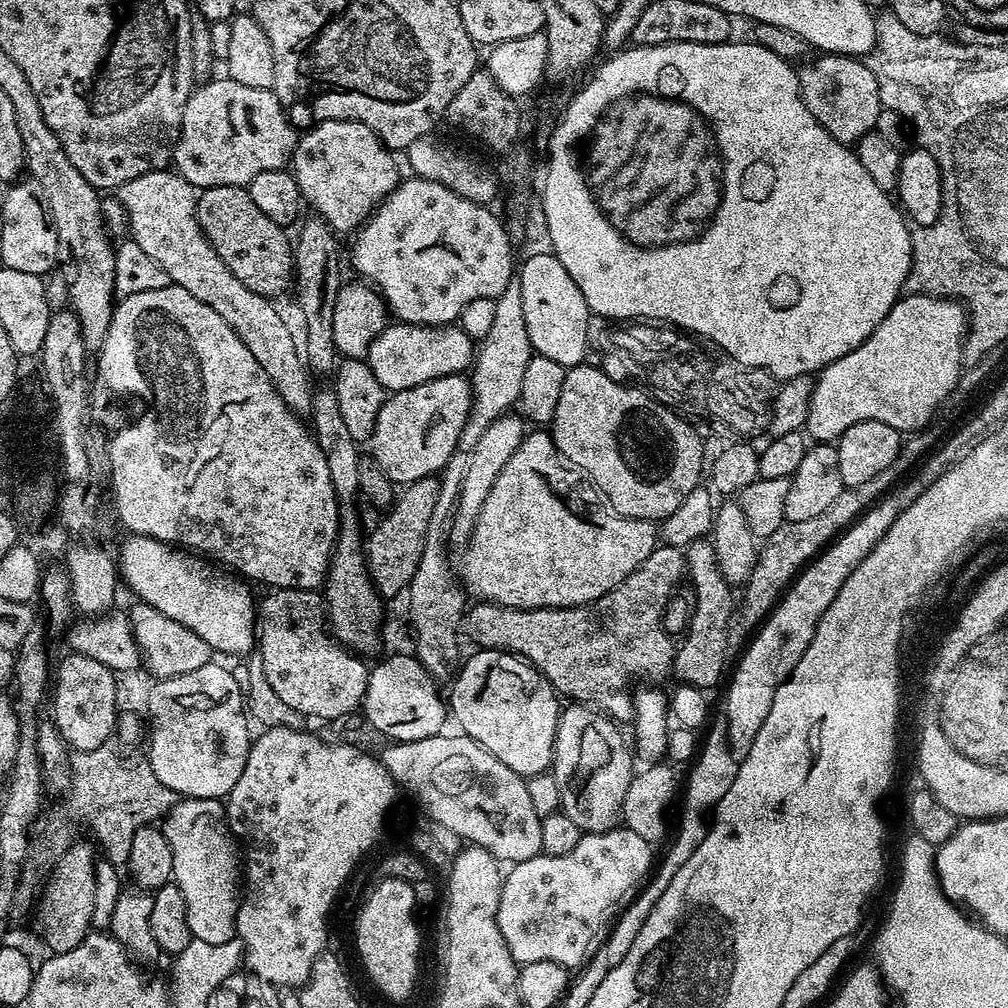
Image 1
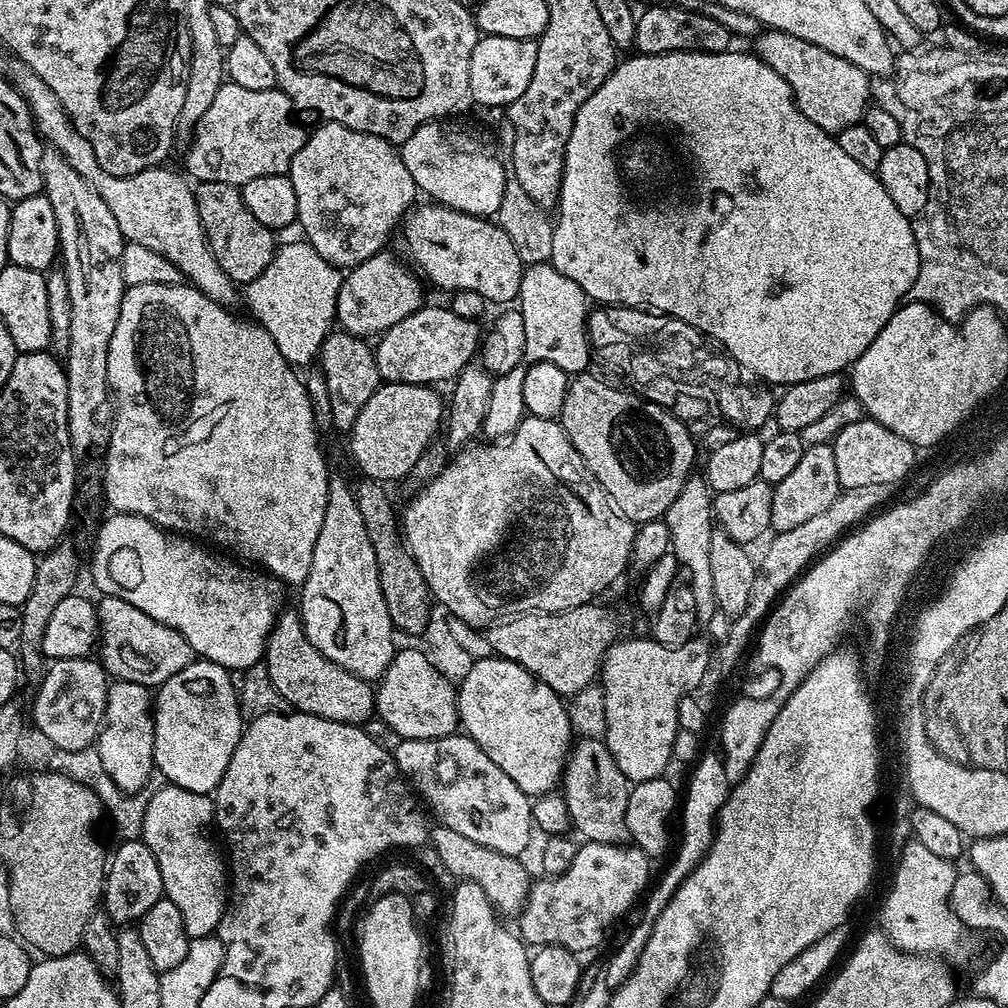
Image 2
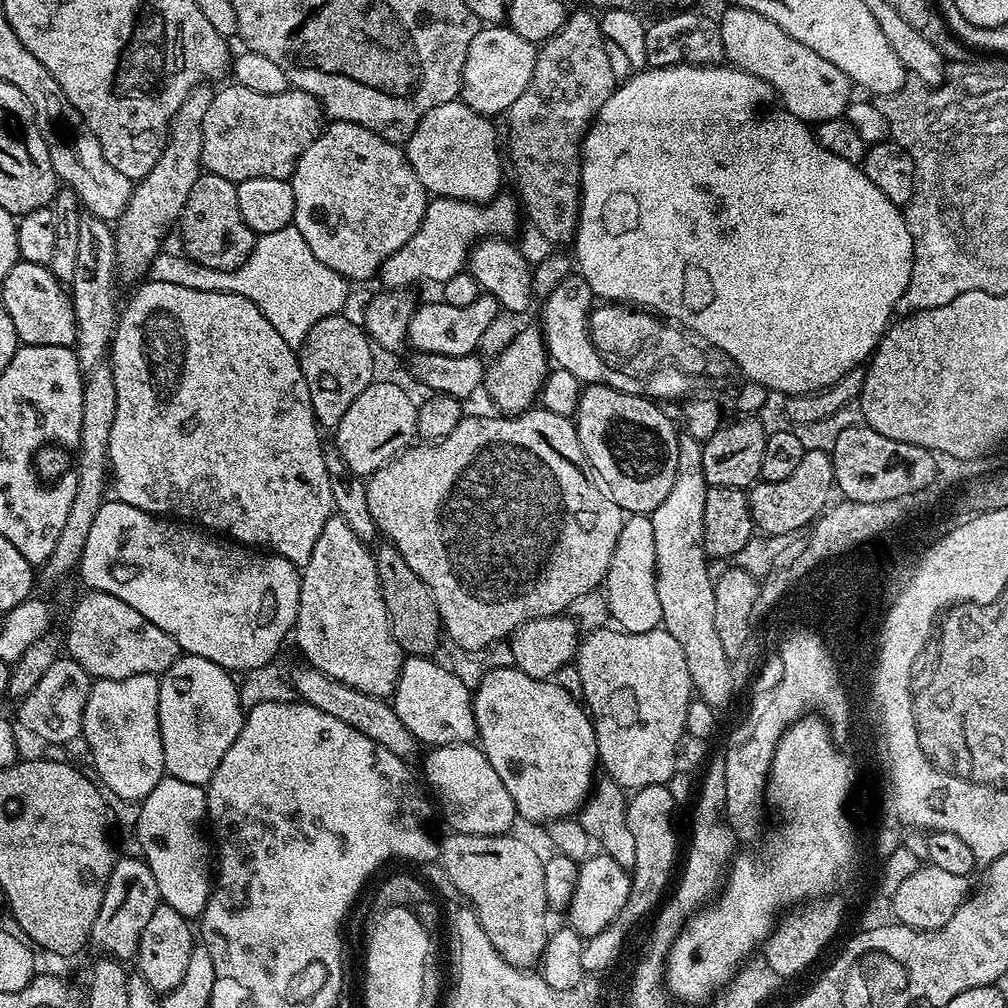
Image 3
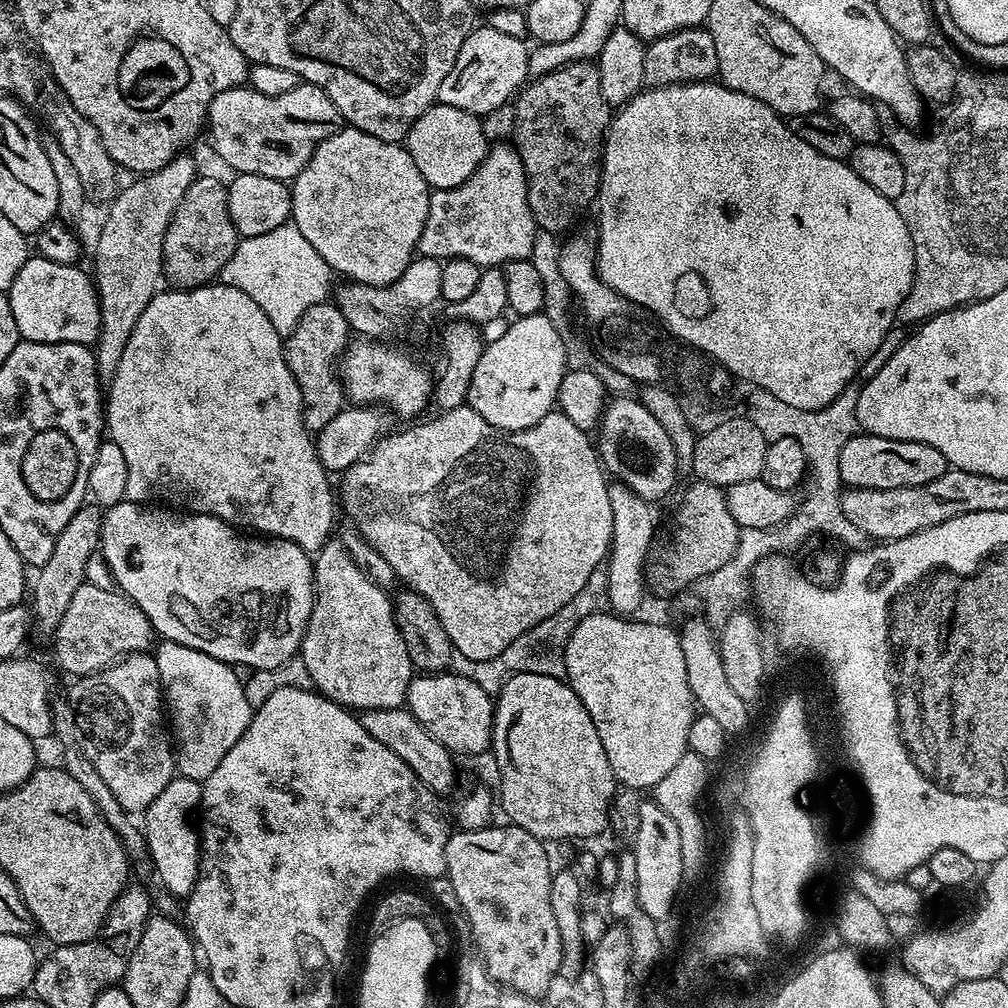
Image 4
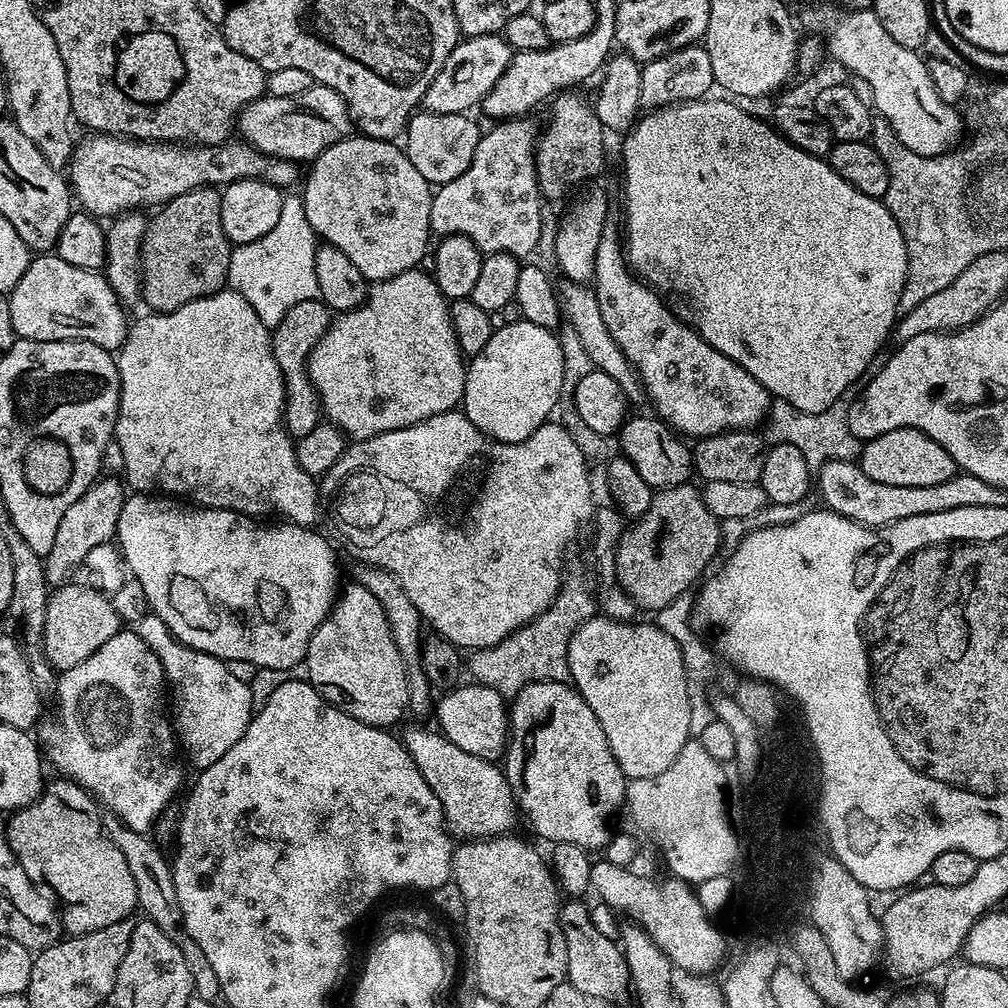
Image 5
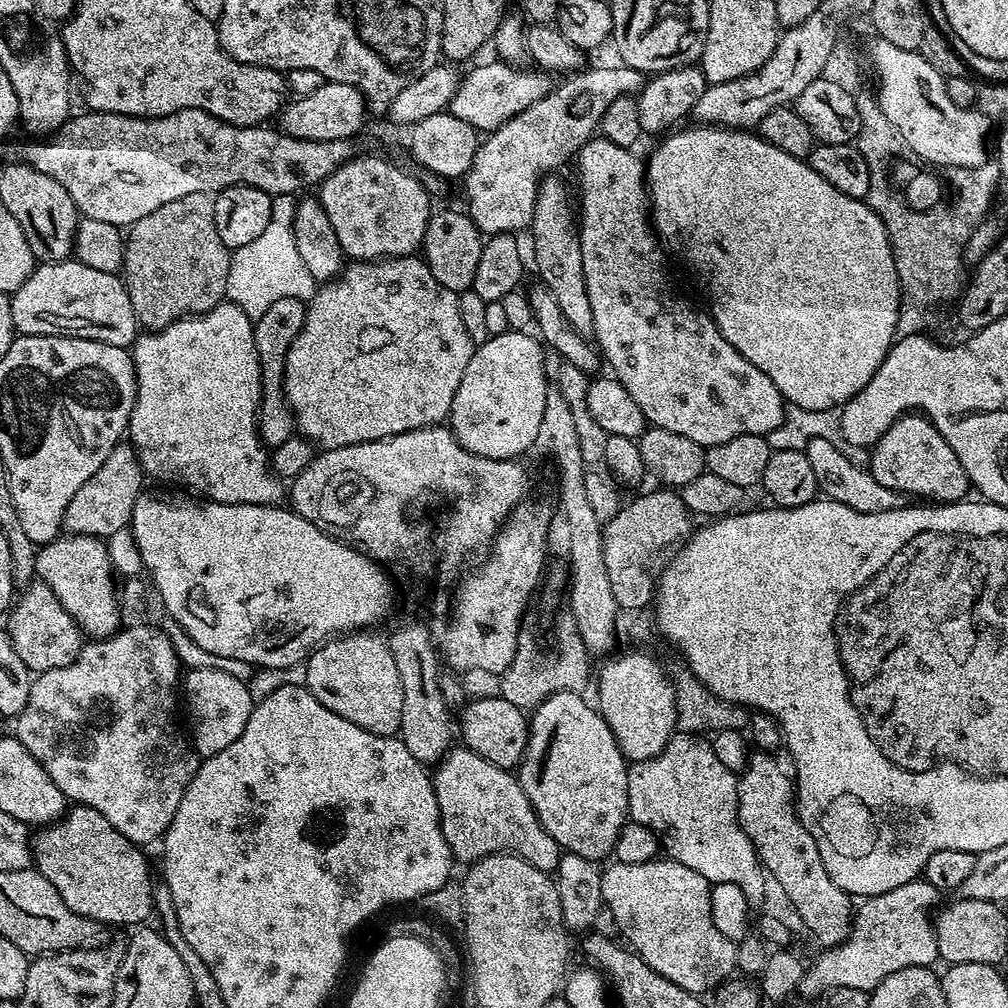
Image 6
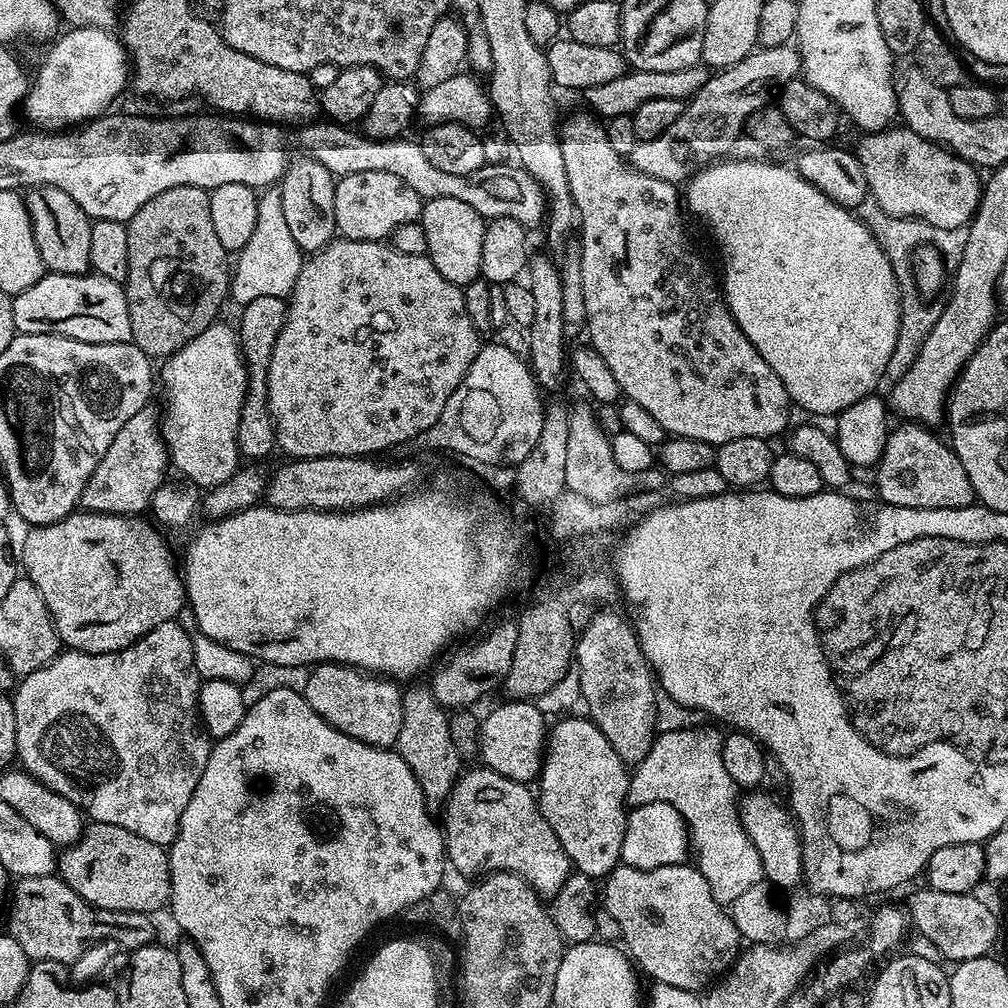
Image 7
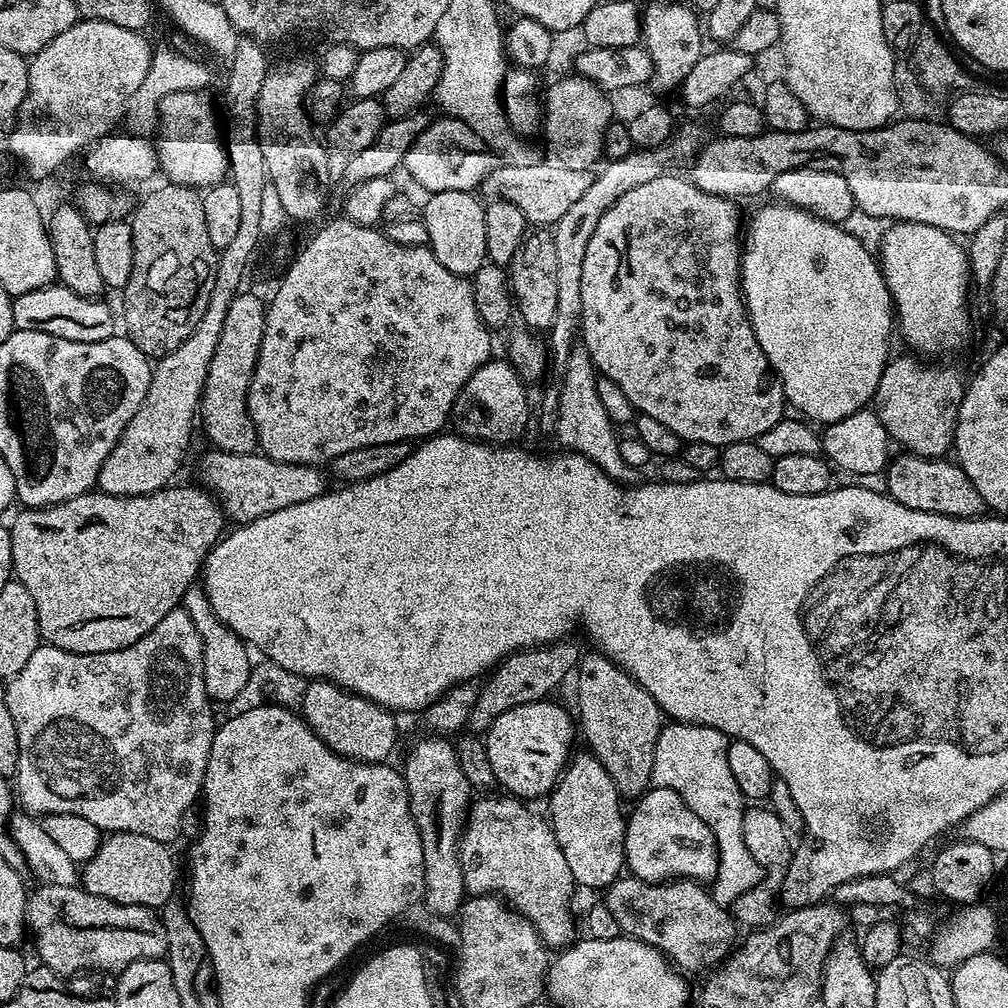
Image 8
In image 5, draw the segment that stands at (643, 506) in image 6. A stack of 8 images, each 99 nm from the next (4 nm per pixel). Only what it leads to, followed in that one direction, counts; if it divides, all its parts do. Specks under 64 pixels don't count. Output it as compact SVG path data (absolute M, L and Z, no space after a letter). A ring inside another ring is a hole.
M689 482L686 484L679 484L673 488L659 489L652 497L649 509L642 515L633 519L630 526L625 527L624 532L620 535L620 544L616 547L616 579L619 587L624 589L625 594L632 597L633 605L635 605L637 609L645 608L649 614L655 614L660 608L673 602L674 598L678 598L683 592L689 591L689 589L693 587L691 584L694 583L693 585L695 585L697 581L709 571L709 569L707 570L708 563L715 558L716 551L721 551L720 521L717 520L714 514L710 514L710 510L706 510L706 502L704 501L701 489L699 487L695 488L694 484L695 483Z

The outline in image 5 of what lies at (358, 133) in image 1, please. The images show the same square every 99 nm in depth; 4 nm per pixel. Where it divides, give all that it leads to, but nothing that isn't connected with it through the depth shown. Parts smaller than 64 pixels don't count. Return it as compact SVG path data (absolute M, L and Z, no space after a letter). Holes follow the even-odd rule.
M353 134L334 142L334 146L311 161L309 168L312 169L302 189L306 218L317 237L323 243L342 250L342 254L346 254L346 258L362 270L365 280L369 282L394 278L423 265L424 255L426 260L430 252L428 236L433 235L430 206L434 188L426 178L422 178L422 174L418 174L407 151L398 145L391 140L379 140L363 134Z

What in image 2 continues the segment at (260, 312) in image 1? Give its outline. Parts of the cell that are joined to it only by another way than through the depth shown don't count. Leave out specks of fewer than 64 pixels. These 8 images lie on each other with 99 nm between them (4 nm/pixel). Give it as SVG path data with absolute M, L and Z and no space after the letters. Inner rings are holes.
M19 62L13 65L11 83L16 85L27 100L36 131L49 147L57 148L62 153L66 162L70 162L70 166L74 166L74 170L78 170L78 174L82 174L86 182L90 182L98 198L106 202L110 214L114 214L118 230L122 230L125 241L146 246L146 250L155 250L157 254L162 254L162 258L170 258L170 262L178 266L181 277L191 287L197 288L219 304L232 306L238 300L238 285L230 279L226 270L222 270L222 266L218 266L210 250L204 227L198 218L193 185L183 175L180 177L178 173L171 172L168 166L147 168L129 176L115 176L102 170L102 166L98 166L98 158L94 158L90 142L82 138L82 134L78 134L66 110L62 110L62 102L58 102L54 90L50 90L50 86L46 86L46 82L42 82L42 78L38 78L38 74L30 70L30 66Z

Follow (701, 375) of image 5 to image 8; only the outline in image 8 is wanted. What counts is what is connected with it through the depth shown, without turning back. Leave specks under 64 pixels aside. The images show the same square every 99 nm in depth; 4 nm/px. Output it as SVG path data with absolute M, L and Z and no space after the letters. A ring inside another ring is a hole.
M569 74L565 80L560 80L557 84L552 84L548 88L548 96L542 100L542 136L552 143L552 148L556 151L555 159L566 168L574 170L588 170L593 166L596 159L601 159L604 151L604 135L609 124L613 123L612 104L608 100L604 89L590 82L584 76ZM687 190L688 192L656 192L653 196L644 196L648 194L629 194L620 196L618 202L610 210L606 210L606 214L602 214L602 222L598 222L594 235L590 237L590 246L586 246L586 259L582 261L582 314L580 315L579 331L582 333L582 343L587 348L592 363L596 365L596 371L603 379L615 382L621 388L622 394L626 394L626 398L630 398L630 402L636 407L637 413L641 416L649 416L650 418L658 418L658 422L670 426L670 430L674 430L674 434L680 436L684 442L710 442L717 446L733 444L734 442L742 442L743 440L756 440L762 434L766 434L766 430L770 430L770 426L774 426L779 420L785 419L786 401L784 399L784 386L779 379L770 371L770 365L766 354L762 350L762 346L758 346L758 338L754 334L754 326L752 319L748 316L748 307L744 304L744 293L742 291L742 281L740 278L740 261L742 259L742 220L740 224L740 212L735 208L735 203L729 202L727 199L719 196L711 196L705 192L697 192L695 190Z

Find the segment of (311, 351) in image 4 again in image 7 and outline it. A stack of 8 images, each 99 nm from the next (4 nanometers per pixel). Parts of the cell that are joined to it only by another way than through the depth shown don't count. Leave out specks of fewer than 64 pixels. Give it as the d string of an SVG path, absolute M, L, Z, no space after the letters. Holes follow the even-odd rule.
M283 296L254 298L254 302L243 305L241 312L244 313L238 323L238 335L244 365L248 367L248 389L242 406L242 418L238 418L236 444L245 461L260 462L268 458L264 456L270 455L276 448L276 427L272 424L272 415L268 409L268 371L270 354L274 354L274 342L278 342L278 334L282 334L288 305Z

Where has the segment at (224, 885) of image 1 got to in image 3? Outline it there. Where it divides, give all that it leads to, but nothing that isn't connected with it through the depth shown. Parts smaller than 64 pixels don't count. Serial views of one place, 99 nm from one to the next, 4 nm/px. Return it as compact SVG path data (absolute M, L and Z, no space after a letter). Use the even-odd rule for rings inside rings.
M166 774L160 779L158 786L154 786L154 790L150 790L150 794L146 794L146 798L139 801L138 808L140 813L136 816L136 840L140 843L139 851L142 853L142 858L150 866L150 874L154 874L154 882L158 882L161 901L178 910L178 914L182 914L190 922L195 921L204 913L204 907L214 887L214 868L210 863L210 840L206 835L207 791L199 784L182 782L182 778Z

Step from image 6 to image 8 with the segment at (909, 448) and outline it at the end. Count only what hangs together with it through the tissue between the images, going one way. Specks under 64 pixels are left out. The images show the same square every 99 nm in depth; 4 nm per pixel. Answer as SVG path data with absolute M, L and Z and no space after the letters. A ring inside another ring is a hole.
M893 455L886 468L886 477L888 476L886 492L893 500L902 502L902 506L910 510L942 514L959 520L973 520L975 516L985 515L986 505L982 494L974 490L974 482L966 478L959 464L948 458L900 455L904 456Z

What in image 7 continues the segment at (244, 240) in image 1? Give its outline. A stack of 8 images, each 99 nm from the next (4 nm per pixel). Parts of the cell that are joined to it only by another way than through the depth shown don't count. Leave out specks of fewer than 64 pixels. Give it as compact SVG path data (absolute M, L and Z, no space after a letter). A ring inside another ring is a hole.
M174 186L170 190L162 190L162 194L158 194L158 198L150 198L150 202L146 202L146 206L142 206L142 210L138 210L138 214L134 214L126 223L130 238L130 270L128 279L124 281L123 286L130 310L131 343L136 344L138 350L142 350L150 358L157 358L156 356L167 358L194 338L198 338L198 334L202 334L202 330L217 323L219 316L216 315L219 314L224 299L227 301L230 296L230 253L222 246L222 242L218 242L218 233L214 231L214 221L210 219L210 195L205 189L198 186Z

